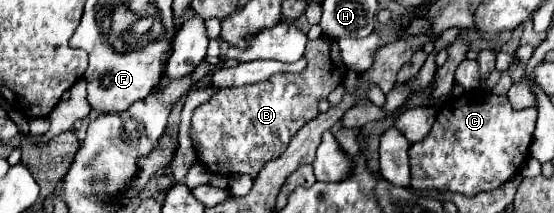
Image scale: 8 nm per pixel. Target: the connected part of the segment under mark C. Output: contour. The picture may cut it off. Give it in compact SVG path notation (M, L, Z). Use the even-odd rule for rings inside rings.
M478 89L478 93L468 91L452 99L438 113L430 133L408 149L410 185L416 189L458 191L466 197L498 189L510 181L528 159L536 113L536 107L516 111L506 97L486 89Z

